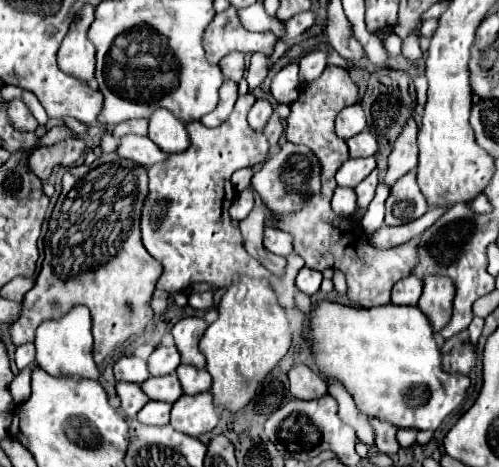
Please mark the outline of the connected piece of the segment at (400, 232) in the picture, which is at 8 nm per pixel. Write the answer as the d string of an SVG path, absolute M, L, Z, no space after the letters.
M433 206L427 214L423 214L421 218L417 218L417 220L405 224L405 226L395 226L395 228L391 228L391 226L385 226L385 224L383 224L375 234L371 234L371 242L373 242L375 246L381 246L381 248L399 246L399 244L411 240L413 236L423 234L429 226L433 226L433 224L437 222L437 218L441 218L441 214L443 214L445 210L447 210L447 208L439 208L439 206L435 208L435 206Z

